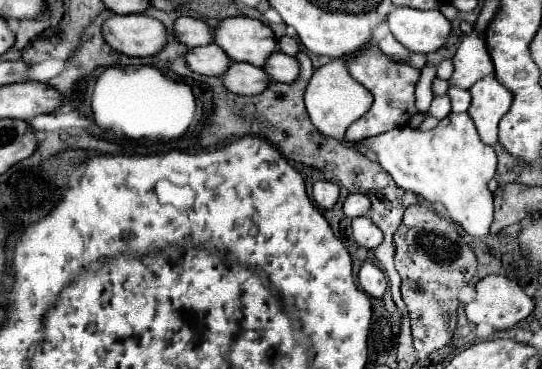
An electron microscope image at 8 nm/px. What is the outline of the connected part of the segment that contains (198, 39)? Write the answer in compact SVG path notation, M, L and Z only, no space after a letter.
M181 16L175 20L173 24L173 34L181 44L191 46L205 46L213 42L213 30L197 18L189 18L189 16Z

